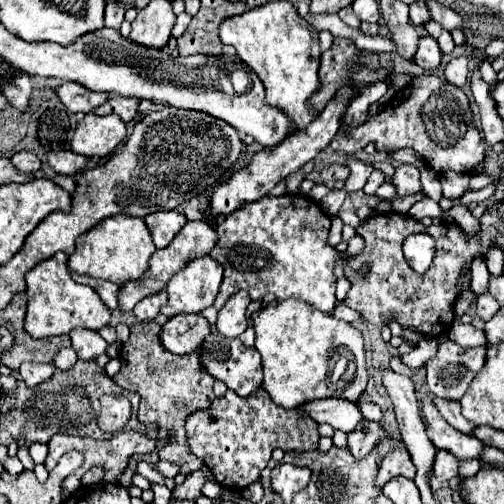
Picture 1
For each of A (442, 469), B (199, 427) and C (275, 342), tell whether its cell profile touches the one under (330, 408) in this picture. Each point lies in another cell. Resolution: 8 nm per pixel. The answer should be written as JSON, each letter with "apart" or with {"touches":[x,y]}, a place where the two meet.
{"A":"apart","B":{"touches":[309,415]},"C":{"touches":[326,398]}}

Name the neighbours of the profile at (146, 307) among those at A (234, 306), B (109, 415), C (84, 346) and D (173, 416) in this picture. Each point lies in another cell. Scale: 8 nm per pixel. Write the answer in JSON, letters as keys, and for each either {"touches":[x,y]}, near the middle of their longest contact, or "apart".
{"A":"apart","B":"apart","C":"apart","D":{"touches":[145,321]}}

